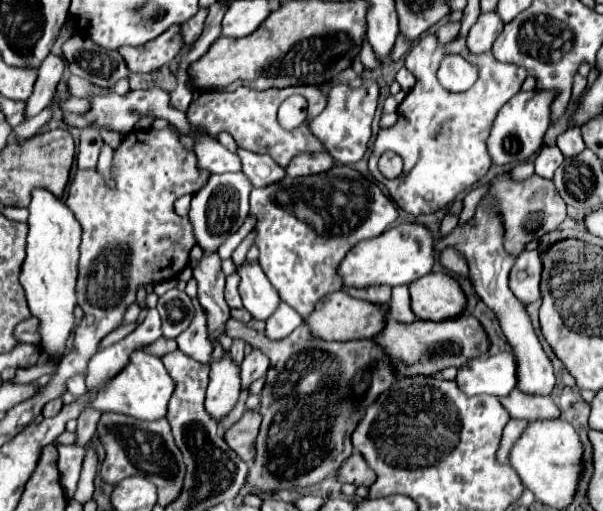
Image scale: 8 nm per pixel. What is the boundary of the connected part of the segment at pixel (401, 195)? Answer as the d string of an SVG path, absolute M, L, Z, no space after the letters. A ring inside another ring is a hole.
M436 34L422 36L408 52L404 66L418 78L418 82L398 106L398 122L378 132L374 152L370 156L370 174L388 188L390 196L402 210L418 216L442 210L490 170L492 158L488 154L486 140L494 118L500 108L520 92L528 72L522 66L496 62L490 50L484 54L472 54L466 48L466 36L456 36L452 42L440 44ZM446 54L462 54L472 64L480 66L480 78L470 90L448 92L442 88L436 78L436 70ZM386 150L396 152L404 160L402 174L392 180L384 178L378 170L378 160Z

